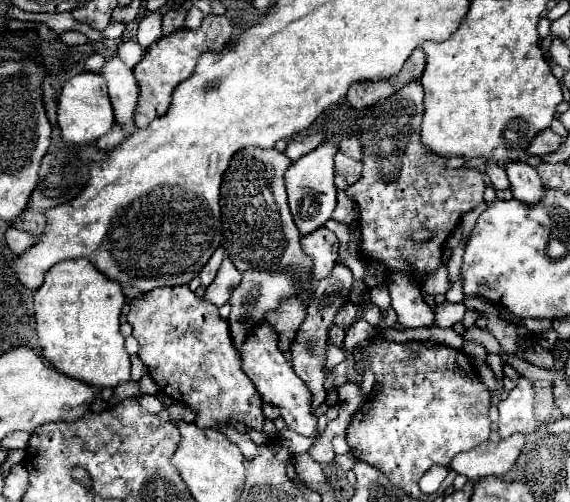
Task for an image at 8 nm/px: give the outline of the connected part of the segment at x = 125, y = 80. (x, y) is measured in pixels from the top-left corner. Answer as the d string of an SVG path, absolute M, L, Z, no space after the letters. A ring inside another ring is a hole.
M117 57L107 61L101 69L101 75L107 81L109 87L109 99L113 105L115 121L117 125L123 125L125 133L131 135L137 131L137 125L133 121L135 109L137 109L137 83L133 77L133 71L125 67L125 63Z

